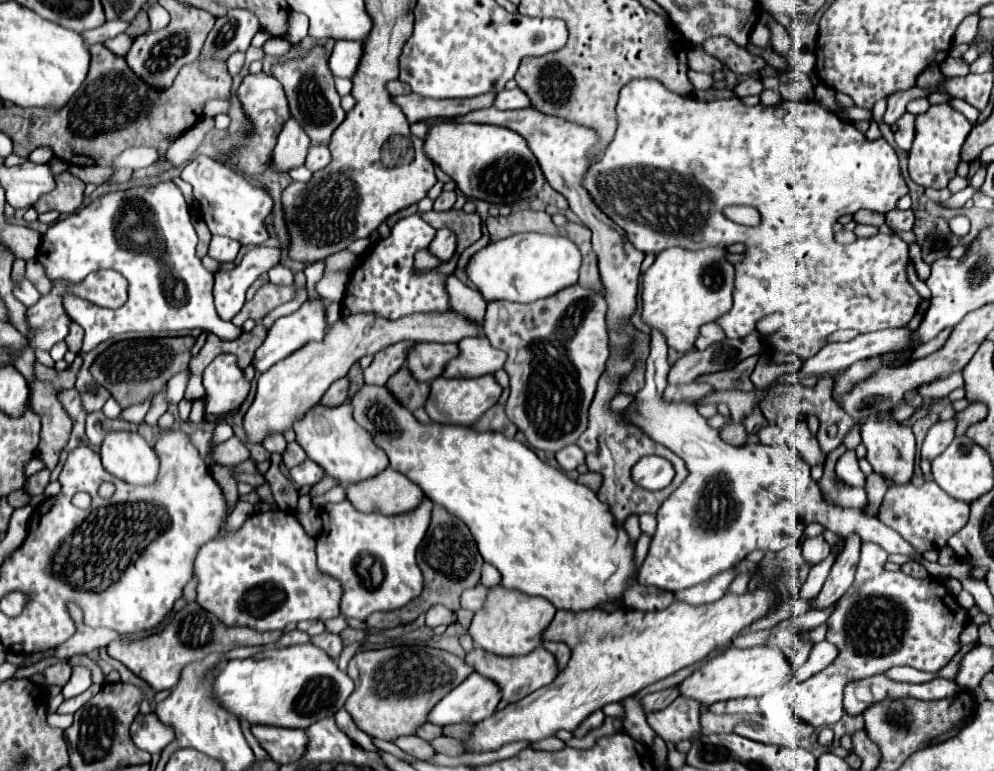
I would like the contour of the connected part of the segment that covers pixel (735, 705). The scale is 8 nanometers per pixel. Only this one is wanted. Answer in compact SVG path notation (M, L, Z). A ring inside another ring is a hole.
M731 699L731 701L719 701L709 707L711 713L739 713L739 715L755 715L759 713L759 701L757 699Z

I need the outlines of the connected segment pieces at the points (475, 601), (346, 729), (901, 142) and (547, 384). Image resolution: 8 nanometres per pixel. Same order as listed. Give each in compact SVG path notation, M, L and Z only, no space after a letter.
M483 585L467 589L467 591L461 593L461 607L477 611L477 609L481 609L481 605L485 601L485 595L487 595L487 587L483 587Z
M345 709L337 711L337 715L335 715L335 721L337 721L339 729L341 729L345 735L349 735L349 737L351 737L355 743L359 743L359 745L361 745L361 747L363 747L365 750L378 752L378 748L375 747L372 739L369 739L369 735L361 733L361 731L357 729L357 725L353 723L351 715L349 715Z
M905 113L891 129L895 135L895 143L899 149L903 149L905 153L909 153L911 143L913 143L913 121L915 117L911 113Z
M581 285L529 305L509 301L487 305L483 331L495 349L507 353L503 369L511 377L511 395L505 413L535 449L557 453L577 443L587 429L587 411L609 359L605 313L605 295Z

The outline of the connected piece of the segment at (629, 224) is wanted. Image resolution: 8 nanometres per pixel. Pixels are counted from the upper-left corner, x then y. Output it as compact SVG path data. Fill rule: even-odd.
M635 79L621 89L619 103L617 103L615 139L607 147L603 159L599 159L597 163L593 163L589 167L589 171L583 177L583 187L591 195L593 203L609 219L613 219L613 223L617 223L625 231L627 239L643 253L657 255L669 247L699 251L699 249L713 247L713 245L727 247L733 243L743 243L745 245L745 253L743 253L745 259L735 265L733 309L729 313L739 311L739 301L749 301L749 333L751 333L751 329L755 329L755 323L761 317L765 317L767 313L775 313L775 311L793 313L793 319L787 325L783 325L781 331L769 335L769 345L771 345L769 349L773 351L769 357L771 363L789 363L789 355L797 361L807 361L809 357L817 355L827 345L827 337L839 329L857 329L859 333L871 333L871 331L879 331L879 329L887 329L887 327L905 327L913 319L913 315L917 313L917 307L921 303L921 295L917 293L917 289L907 279L909 245L905 241L901 241L897 234L879 233L870 238L853 241L851 245L839 245L833 241L833 223L841 215L857 211L857 209L895 209L897 201L903 195L907 195L909 189L901 177L899 159L895 155L895 149L883 137L877 141L867 141L865 135L853 127L853 123L839 119L835 113L823 109L815 101L787 101L787 99L783 99L771 107L765 107L761 103L755 107L749 107L749 105L743 105L741 99L737 99L737 97L721 99L721 101L695 101L695 99L689 99L683 95L679 97L679 95L673 95L671 91L665 91L665 87L661 83L657 83L655 79ZM731 205L755 207L761 215L761 223L755 227L733 223L731 219L727 219L723 215L723 209L731 207Z

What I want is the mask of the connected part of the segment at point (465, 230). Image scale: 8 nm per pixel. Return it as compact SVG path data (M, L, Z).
M449 209L445 213L435 213L435 211L427 211L421 213L423 221L427 221L431 227L435 229L449 229L457 235L457 245L459 245L459 253L473 245L479 237L481 237L481 219L477 213L463 213L457 209Z

